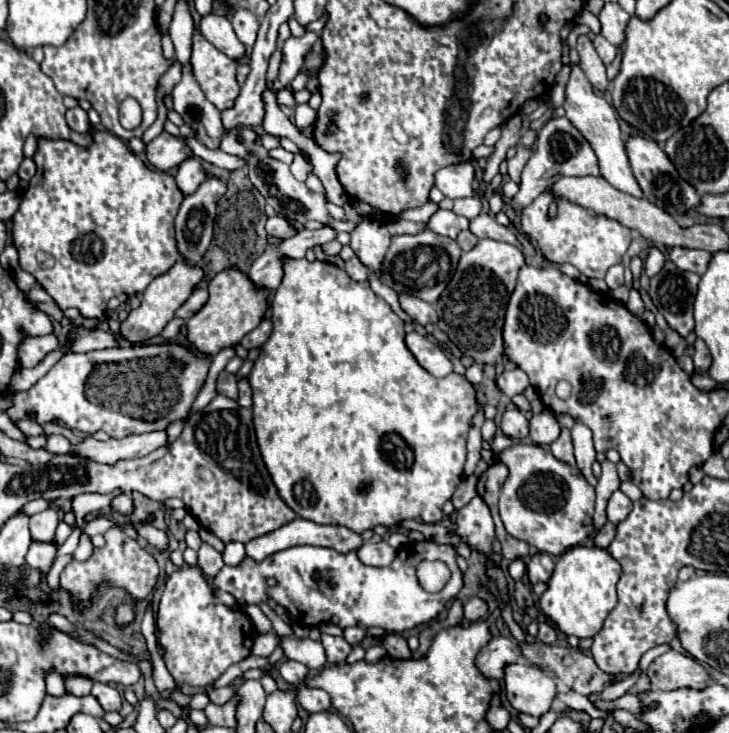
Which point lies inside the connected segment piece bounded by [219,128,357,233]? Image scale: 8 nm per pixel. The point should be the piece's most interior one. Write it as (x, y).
(291, 199)

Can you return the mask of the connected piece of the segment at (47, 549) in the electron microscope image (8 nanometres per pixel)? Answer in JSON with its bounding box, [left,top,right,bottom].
[25,542,57,572]

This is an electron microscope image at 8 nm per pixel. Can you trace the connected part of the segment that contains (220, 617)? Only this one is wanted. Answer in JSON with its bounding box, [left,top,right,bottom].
[157,566,257,688]

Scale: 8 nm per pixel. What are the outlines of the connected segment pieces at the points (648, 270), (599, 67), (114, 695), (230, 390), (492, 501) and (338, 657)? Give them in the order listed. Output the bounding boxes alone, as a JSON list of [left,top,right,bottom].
[[645,248,665,278],[577,36,609,92],[91,684,121,710],[217,372,237,400],[477,462,509,534],[321,634,351,664]]

